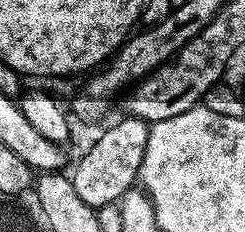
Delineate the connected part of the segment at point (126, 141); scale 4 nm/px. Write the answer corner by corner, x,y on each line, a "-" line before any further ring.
133,116
108,127
77,162
70,177
80,200
94,209
106,203
121,201
124,192
133,189
137,183
140,164
143,163
144,149
147,148
149,123

